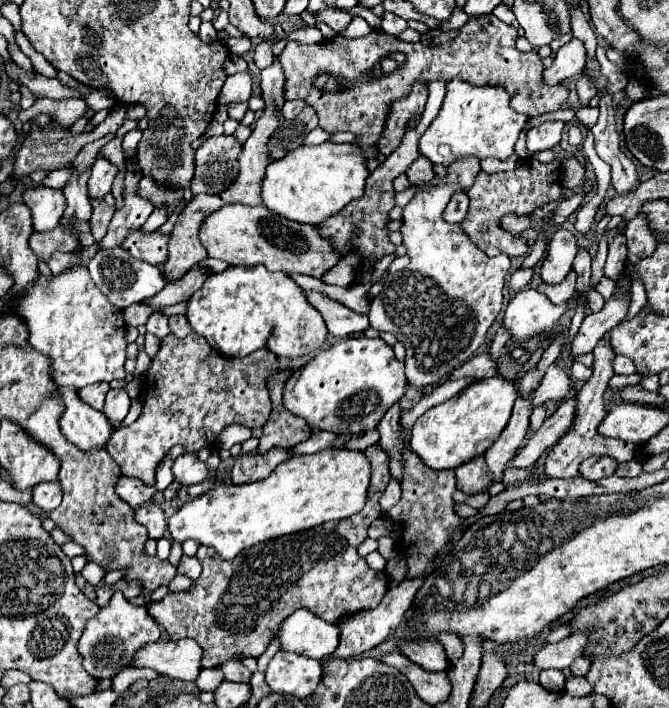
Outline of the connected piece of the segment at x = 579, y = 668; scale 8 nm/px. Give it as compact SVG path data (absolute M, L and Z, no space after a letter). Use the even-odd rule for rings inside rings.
M579 656L571 666L569 666L569 670L571 670L571 674L575 676L575 678L585 678L585 674L589 672L589 666L591 666L591 662L589 662L589 658L583 658L583 656Z

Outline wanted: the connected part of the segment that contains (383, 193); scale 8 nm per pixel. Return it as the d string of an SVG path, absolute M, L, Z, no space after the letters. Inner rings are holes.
M445 80L431 82L429 84L429 100L427 100L427 106L425 106L425 112L423 112L421 120L417 122L415 128L405 132L401 146L377 170L373 170L373 174L367 178L367 186L365 186L363 198L351 202L349 206L345 206L345 210L337 212L333 218L327 218L323 222L323 226L321 224L317 226L317 230L319 230L319 234L323 238L331 238L331 244L337 250L337 254L341 254L341 258L345 258L349 252L357 252L365 260L369 260L369 258L381 260L387 254L395 254L395 244L389 242L389 230L387 230L387 224L391 222L389 212L395 208L393 180L399 174L403 174L413 160L419 158L417 142L419 142L421 134L429 128L429 124L435 120L435 116L439 114L443 98L445 98Z

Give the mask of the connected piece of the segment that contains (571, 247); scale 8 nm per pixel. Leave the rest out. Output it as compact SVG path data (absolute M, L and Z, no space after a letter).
M557 228L551 234L545 262L541 266L541 280L545 284L559 284L571 272L573 258L577 254L577 238L565 228Z

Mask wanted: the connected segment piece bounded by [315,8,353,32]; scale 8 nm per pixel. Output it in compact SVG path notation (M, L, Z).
M333 8L333 10L323 10L323 12L315 14L315 16L317 16L317 20L327 22L335 32L345 30L345 28L349 26L349 22L353 20L353 16L349 16L349 14L341 12L341 10L337 10L337 8Z

